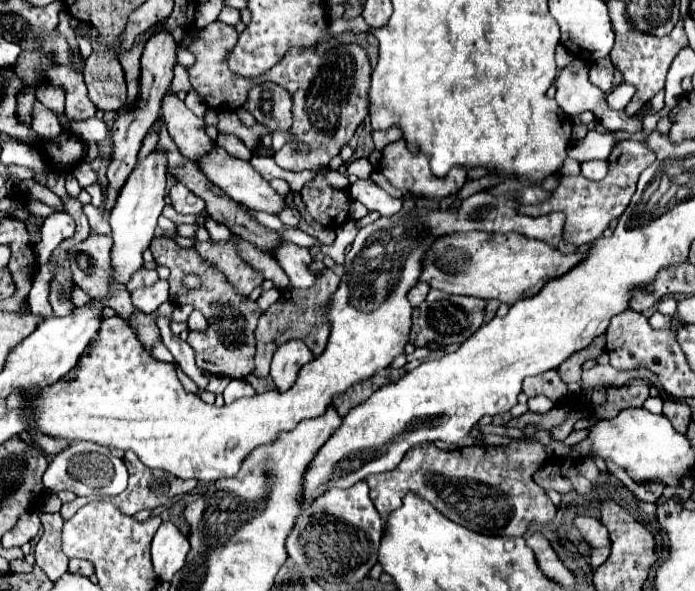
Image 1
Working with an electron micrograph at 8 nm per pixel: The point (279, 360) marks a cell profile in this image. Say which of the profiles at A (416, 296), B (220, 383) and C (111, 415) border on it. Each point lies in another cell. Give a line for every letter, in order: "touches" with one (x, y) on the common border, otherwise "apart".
A: apart
B: apart
C: touches (296, 377)

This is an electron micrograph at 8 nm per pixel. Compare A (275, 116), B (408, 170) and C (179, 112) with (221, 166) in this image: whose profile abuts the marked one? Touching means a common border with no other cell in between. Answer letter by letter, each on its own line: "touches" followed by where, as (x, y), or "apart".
A: apart
B: apart
C: touches (206, 153)

